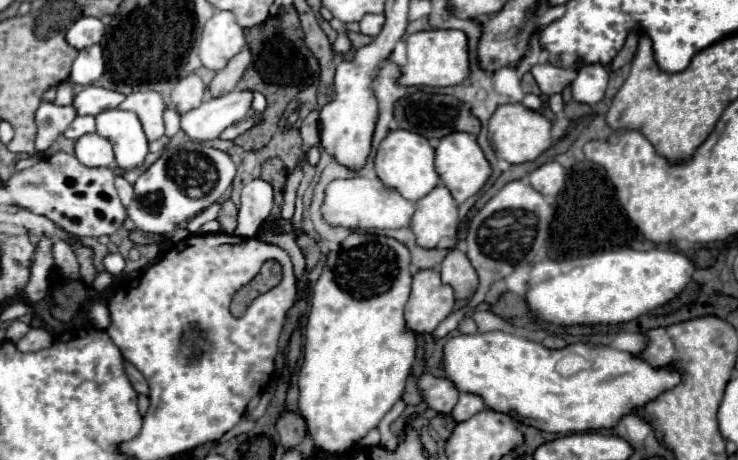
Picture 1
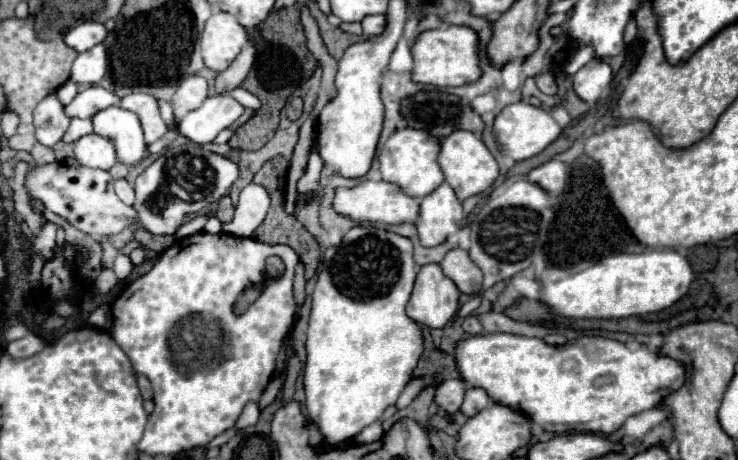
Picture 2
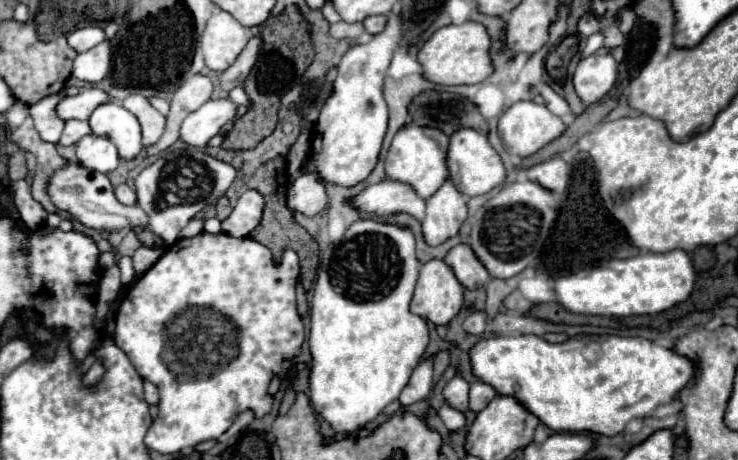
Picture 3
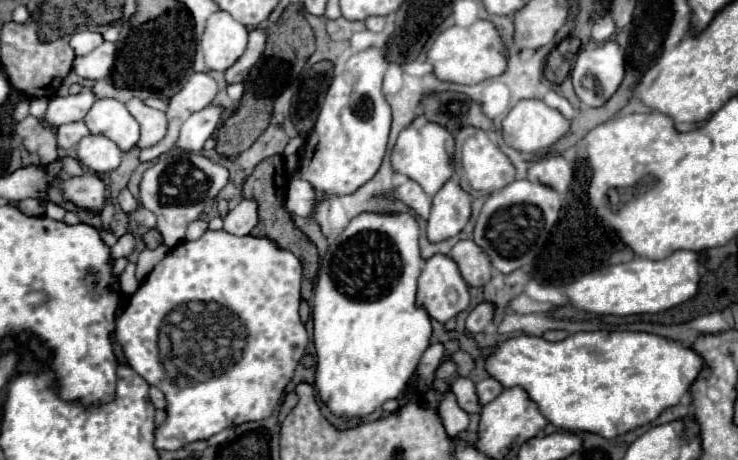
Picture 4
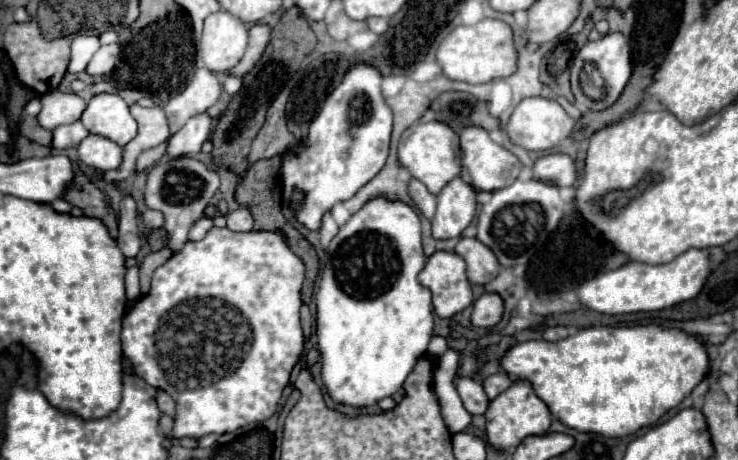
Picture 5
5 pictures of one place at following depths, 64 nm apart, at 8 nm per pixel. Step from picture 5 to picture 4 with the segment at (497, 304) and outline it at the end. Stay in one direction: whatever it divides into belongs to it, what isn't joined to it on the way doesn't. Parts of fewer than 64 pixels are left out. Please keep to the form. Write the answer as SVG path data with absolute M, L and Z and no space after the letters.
M480 302L470 314L468 314L468 320L466 320L466 328L468 332L476 334L476 332L482 332L492 320L494 320L494 310L496 306L492 302Z

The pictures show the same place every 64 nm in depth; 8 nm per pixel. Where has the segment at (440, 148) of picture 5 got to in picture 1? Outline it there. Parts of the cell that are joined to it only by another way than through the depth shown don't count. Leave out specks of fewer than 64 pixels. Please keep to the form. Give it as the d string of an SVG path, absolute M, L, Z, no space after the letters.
M392 130L386 140L382 140L378 154L376 154L376 174L378 178L398 190L406 200L418 202L428 192L432 192L440 184L440 176L434 168L434 148L430 146L428 138L410 130Z

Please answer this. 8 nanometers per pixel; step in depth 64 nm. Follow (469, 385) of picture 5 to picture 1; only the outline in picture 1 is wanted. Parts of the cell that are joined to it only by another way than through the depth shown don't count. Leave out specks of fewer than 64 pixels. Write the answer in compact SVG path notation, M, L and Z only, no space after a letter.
M424 374L420 378L420 390L424 392L428 408L440 414L450 414L460 396L460 390L450 380L434 378L430 374Z

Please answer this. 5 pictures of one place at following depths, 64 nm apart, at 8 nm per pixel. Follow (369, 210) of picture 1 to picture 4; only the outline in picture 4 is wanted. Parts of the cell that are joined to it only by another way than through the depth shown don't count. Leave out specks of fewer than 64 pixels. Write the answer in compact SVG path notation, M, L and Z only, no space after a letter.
M408 180L404 182L402 186L396 188L396 192L392 194L392 198L400 198L402 202L406 202L414 214L422 216L422 218L428 218L430 216L430 210L432 210L432 198L422 190L422 186L414 180Z

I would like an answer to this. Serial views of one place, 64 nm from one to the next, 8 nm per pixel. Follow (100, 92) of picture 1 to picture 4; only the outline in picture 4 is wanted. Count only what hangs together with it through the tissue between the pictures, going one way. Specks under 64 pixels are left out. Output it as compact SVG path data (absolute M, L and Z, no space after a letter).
M80 92L80 94L52 94L48 96L48 108L46 108L46 124L48 126L62 126L76 120L82 120L86 112L90 110L90 104L94 104L96 96L92 92Z

